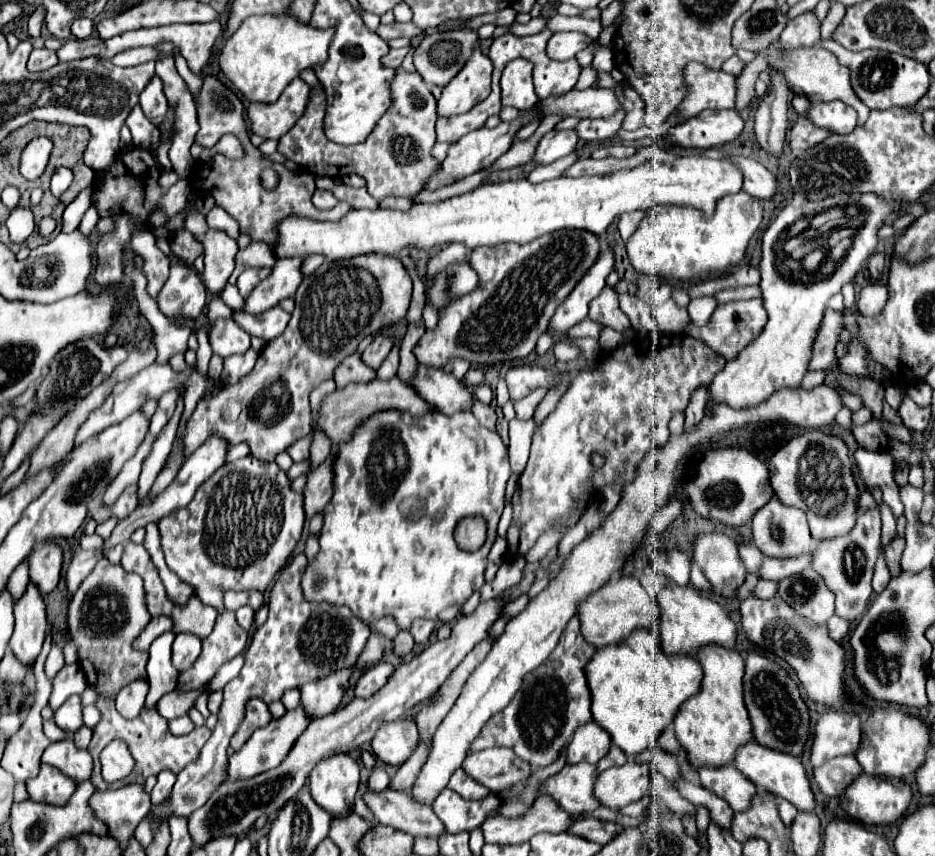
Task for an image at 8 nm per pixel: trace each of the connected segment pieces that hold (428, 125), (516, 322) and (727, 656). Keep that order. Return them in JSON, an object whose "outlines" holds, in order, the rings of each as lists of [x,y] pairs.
{"outlines":[[[[403,67],[395,69],[391,81],[391,105],[385,115],[379,119],[377,127],[369,133],[365,143],[359,145],[339,145],[325,137],[323,117],[327,107],[327,95],[323,85],[311,87],[309,105],[303,117],[289,129],[277,145],[277,151],[285,159],[297,163],[303,171],[311,175],[327,177],[345,177],[357,173],[365,177],[367,191],[375,199],[385,195],[403,195],[411,197],[423,189],[425,179],[437,169],[437,161],[431,157],[431,147],[435,145],[435,119],[437,119],[437,101],[431,95],[429,85],[419,73],[409,73]]],[[[561,229],[541,239],[533,239],[527,245],[503,243],[501,247],[477,247],[469,255],[469,265],[479,275],[479,285],[475,291],[453,299],[449,305],[439,309],[439,321],[435,329],[427,329],[421,341],[415,347],[415,357],[419,363],[429,367],[443,367],[447,361],[461,357],[475,365],[497,365],[505,361],[525,359],[539,339],[539,335],[547,329],[549,319],[555,309],[563,303],[563,299],[575,289],[587,269],[597,261],[601,253],[601,243],[597,235],[591,235],[583,229]]],[[[717,645],[701,647],[697,659],[703,667],[701,693],[689,699],[675,717],[675,735],[687,755],[691,769],[723,767],[735,757],[735,751],[753,741],[753,725],[743,701],[743,659],[739,651],[727,651]]]]}

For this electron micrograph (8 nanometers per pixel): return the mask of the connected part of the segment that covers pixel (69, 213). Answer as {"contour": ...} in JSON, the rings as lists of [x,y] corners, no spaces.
{"contour":[[[87,187],[77,195],[75,201],[71,201],[63,213],[63,227],[61,231],[63,233],[69,233],[69,231],[75,231],[83,213],[92,206],[91,203],[91,188]]]}

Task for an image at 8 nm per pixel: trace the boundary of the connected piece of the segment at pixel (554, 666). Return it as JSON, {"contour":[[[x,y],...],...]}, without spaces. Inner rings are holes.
{"contour":[[[575,615],[565,635],[561,635],[561,643],[557,645],[557,651],[549,655],[549,659],[533,673],[525,677],[525,683],[521,691],[511,699],[509,707],[493,715],[489,723],[485,723],[485,731],[477,737],[477,743],[473,743],[471,751],[481,751],[485,747],[509,747],[513,749],[521,759],[525,759],[531,767],[545,767],[553,763],[565,743],[573,737],[575,729],[581,723],[587,723],[591,717],[591,693],[585,677],[585,665],[595,655],[595,647],[587,643],[581,635],[581,623]],[[569,633],[575,635],[573,643],[569,643]]]}

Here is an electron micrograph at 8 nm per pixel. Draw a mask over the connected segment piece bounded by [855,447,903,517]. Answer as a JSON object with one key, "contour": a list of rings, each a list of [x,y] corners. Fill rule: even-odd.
{"contour":[[[857,449],[855,453],[859,471],[863,475],[863,481],[879,485],[883,489],[883,499],[889,503],[893,509],[893,515],[899,517],[903,513],[903,503],[899,499],[899,489],[893,479],[893,459],[891,455],[883,451],[867,451],[867,449]]]}

